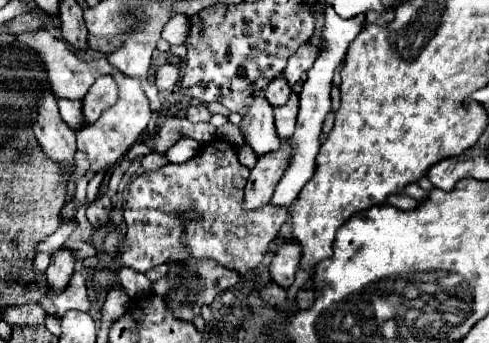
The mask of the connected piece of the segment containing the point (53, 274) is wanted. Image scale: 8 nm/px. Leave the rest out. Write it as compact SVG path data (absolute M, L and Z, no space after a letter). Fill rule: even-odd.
M57 249L51 257L51 265L45 271L47 285L51 285L51 289L67 287L67 281L71 281L71 275L73 275L75 261L77 259L69 249Z

